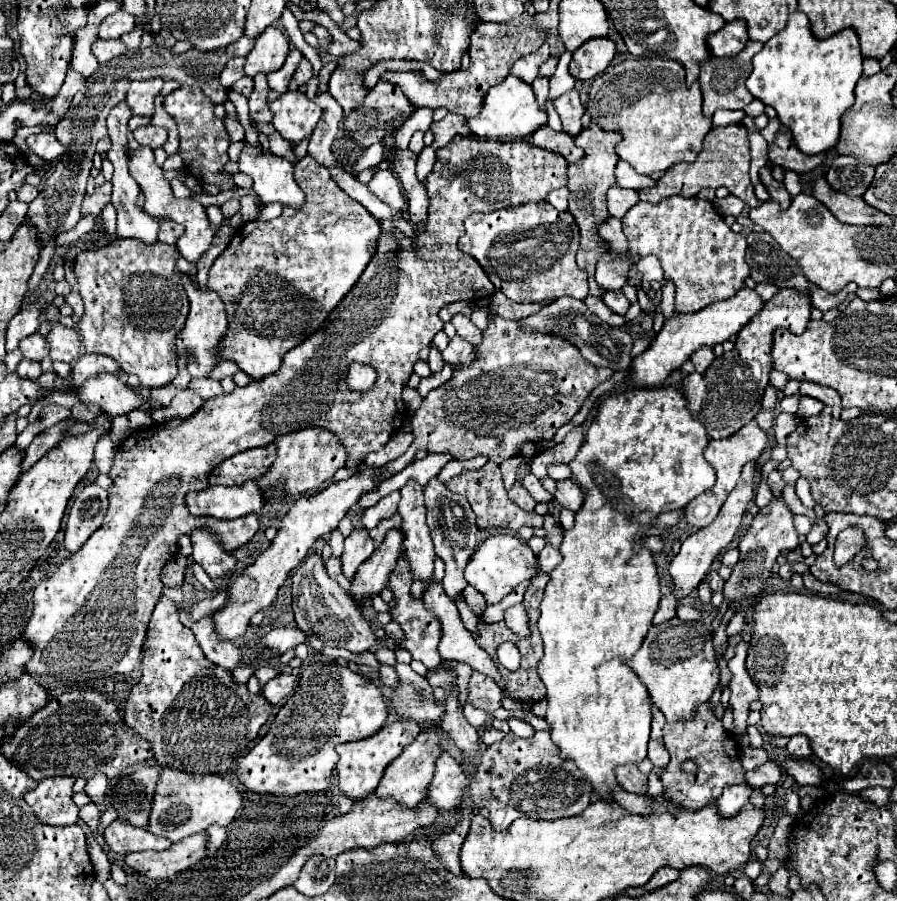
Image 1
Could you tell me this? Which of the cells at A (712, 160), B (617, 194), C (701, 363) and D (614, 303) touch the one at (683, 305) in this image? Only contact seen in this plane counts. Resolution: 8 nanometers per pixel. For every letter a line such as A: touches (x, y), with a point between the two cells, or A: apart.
A: touches (667, 198)
B: touches (628, 209)
C: apart
D: apart

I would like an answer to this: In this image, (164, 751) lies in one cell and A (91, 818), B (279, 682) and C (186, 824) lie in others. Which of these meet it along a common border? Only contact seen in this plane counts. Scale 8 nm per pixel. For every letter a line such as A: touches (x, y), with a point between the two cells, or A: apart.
A: apart
B: touches (265, 698)
C: touches (190, 771)

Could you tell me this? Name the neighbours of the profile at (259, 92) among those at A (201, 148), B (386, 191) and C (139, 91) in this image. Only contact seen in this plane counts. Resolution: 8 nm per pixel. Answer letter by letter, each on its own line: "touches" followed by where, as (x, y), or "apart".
A: apart
B: apart
C: apart

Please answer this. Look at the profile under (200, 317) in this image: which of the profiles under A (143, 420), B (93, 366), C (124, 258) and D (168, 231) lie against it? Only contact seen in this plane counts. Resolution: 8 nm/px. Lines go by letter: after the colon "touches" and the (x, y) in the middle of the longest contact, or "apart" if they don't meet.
A: apart
B: apart
C: touches (186, 316)
D: apart

